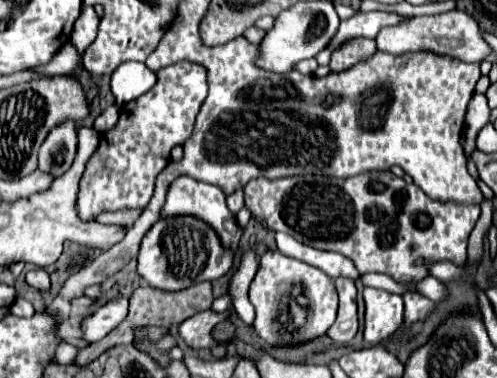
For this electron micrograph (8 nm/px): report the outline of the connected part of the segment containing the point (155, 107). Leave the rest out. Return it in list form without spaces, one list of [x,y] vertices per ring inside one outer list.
[[[176,63],[160,69],[158,83],[120,113],[114,129],[100,133],[100,145],[86,163],[80,179],[78,215],[82,221],[96,221],[104,211],[138,209],[148,205],[154,193],[154,181],[170,163],[170,151],[192,135],[194,119],[208,95],[206,69],[196,63]]]

